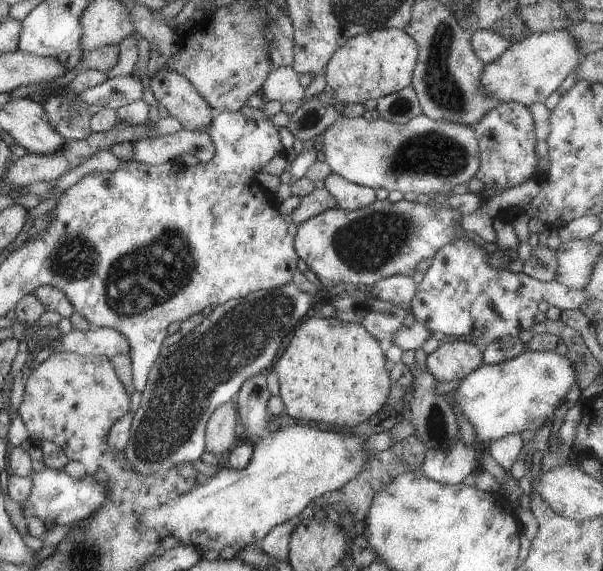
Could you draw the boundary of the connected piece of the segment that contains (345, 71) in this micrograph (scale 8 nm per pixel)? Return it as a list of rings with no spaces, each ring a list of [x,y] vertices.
[[[393,27],[373,29],[348,38],[332,54],[323,70],[326,80],[324,91],[344,105],[363,104],[370,98],[378,100],[411,84],[417,60],[417,41],[405,30]]]

